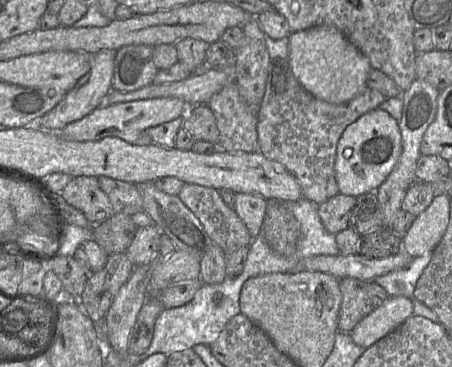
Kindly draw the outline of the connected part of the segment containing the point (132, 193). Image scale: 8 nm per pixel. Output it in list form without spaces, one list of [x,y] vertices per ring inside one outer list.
[[[106,176],[97,177],[100,189],[110,200],[114,214],[133,215],[143,211],[142,197],[135,184]]]

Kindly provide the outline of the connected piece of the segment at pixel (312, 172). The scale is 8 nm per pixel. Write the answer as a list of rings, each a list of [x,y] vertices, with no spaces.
[[[273,59],[268,67],[260,110],[257,115],[259,151],[269,160],[282,164],[292,173],[301,189],[302,198],[321,204],[339,193],[335,178],[335,159],[338,141],[345,128],[363,114],[379,108],[386,100],[379,91],[366,87],[363,92],[343,104],[330,104],[314,97],[295,78],[287,59]]]

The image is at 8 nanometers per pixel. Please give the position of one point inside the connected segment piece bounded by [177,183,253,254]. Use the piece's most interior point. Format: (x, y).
(222, 224)

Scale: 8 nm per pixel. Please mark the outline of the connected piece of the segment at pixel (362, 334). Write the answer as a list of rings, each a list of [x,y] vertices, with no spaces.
[[[404,296],[389,297],[382,305],[375,307],[350,332],[357,345],[368,348],[378,340],[397,329],[413,315],[413,304]]]

